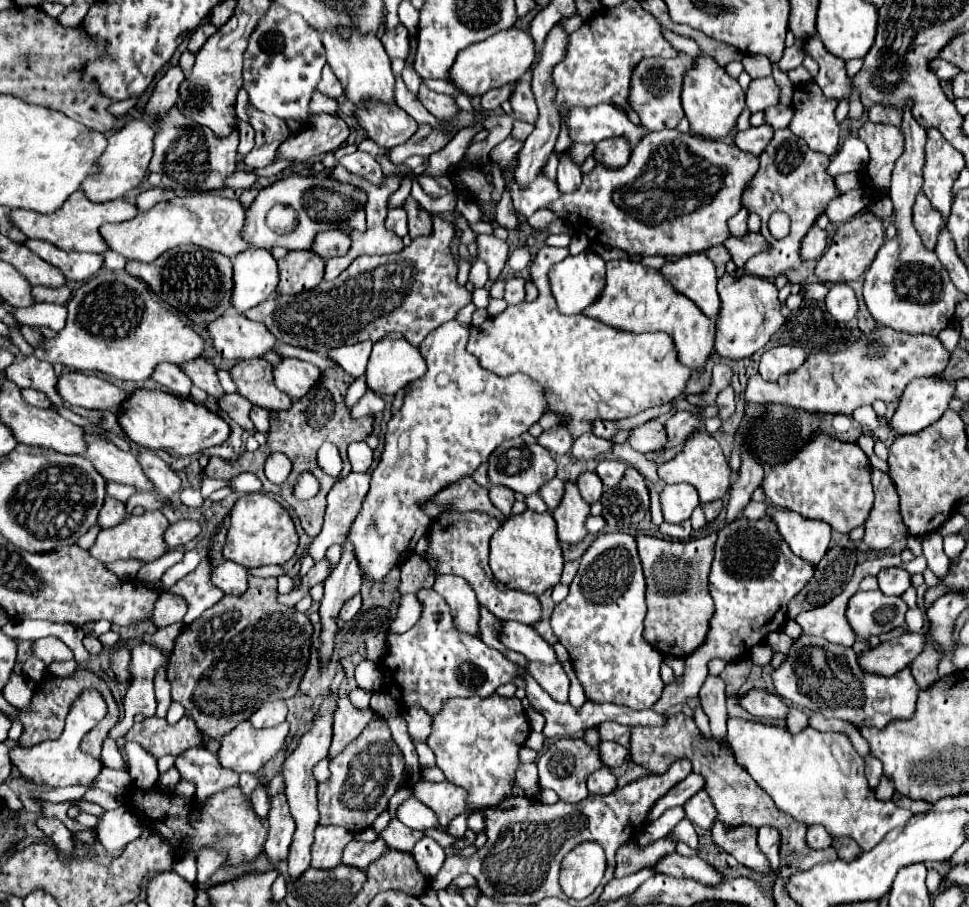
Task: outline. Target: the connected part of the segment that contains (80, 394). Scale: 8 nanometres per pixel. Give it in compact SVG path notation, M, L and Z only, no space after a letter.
M65 372L57 380L57 390L63 402L71 406L91 408L91 410L113 410L121 408L125 392L97 374Z

